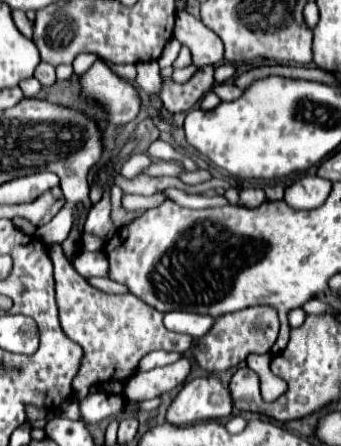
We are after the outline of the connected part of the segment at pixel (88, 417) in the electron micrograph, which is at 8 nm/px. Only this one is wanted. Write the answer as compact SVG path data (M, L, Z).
M90 392L78 400L80 416L84 424L100 424L104 418L116 418L122 414L126 398L124 392Z

